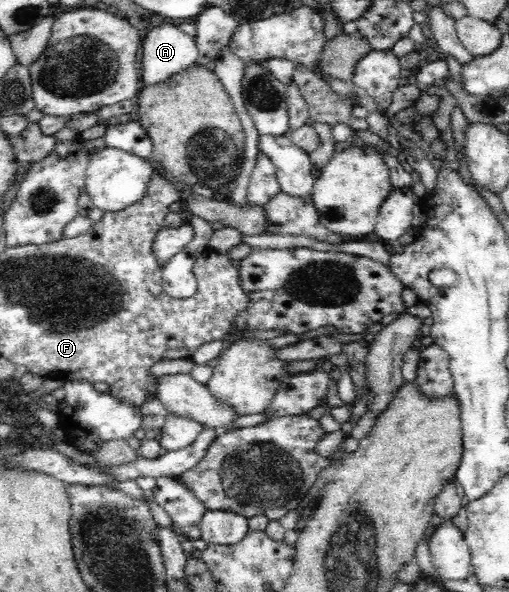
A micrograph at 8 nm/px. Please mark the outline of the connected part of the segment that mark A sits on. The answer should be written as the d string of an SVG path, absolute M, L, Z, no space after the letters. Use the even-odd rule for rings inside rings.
M162 24L158 28L152 28L143 37L142 50L142 86L166 82L172 74L178 74L196 63L199 57L195 37L187 35L174 24Z

